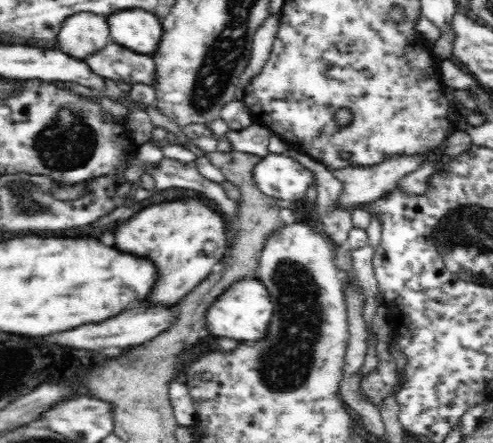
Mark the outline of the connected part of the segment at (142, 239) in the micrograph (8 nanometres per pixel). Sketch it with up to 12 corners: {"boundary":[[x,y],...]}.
{"boundary":[[204,199],[145,207],[119,250],[159,266],[153,306],[179,304],[225,258]]}

